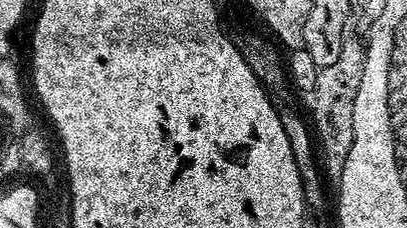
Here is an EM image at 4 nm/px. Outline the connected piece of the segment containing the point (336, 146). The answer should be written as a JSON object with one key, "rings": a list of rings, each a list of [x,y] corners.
{"rings":[[[348,38],[340,50],[340,58],[336,58],[336,62],[332,66],[318,69],[316,86],[312,93],[312,99],[314,99],[312,128],[316,133],[321,155],[326,155],[324,172],[327,177],[329,177],[328,175],[331,178],[341,176],[344,162],[348,158],[348,150],[352,150],[352,106],[356,106],[356,94],[360,90],[365,61],[365,43],[361,39],[358,41]]]}

